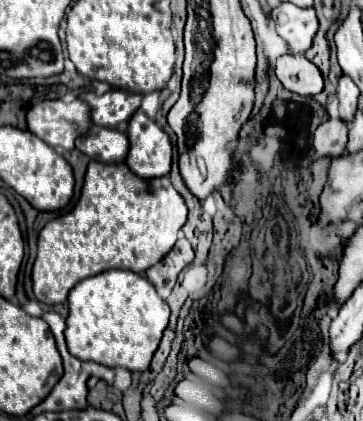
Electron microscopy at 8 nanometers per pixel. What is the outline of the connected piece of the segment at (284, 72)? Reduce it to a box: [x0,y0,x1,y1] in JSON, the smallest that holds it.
[276,55,324,95]

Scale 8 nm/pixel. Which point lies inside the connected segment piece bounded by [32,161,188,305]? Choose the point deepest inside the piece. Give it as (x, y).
(121, 220)

